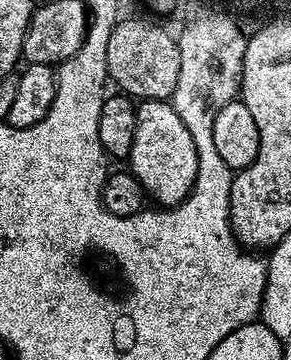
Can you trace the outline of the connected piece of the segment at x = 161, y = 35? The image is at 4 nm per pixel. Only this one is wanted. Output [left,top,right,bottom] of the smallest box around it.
[107,17,179,100]

